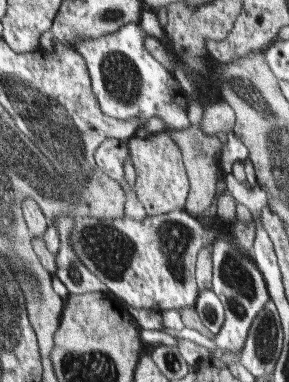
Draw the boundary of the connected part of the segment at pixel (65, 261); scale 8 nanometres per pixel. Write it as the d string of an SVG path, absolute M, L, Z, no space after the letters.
M59 216L52 219L60 237L60 247L56 255L56 277L65 285L68 295L83 295L87 293L106 292L108 287L99 278L94 277L89 268L77 257L70 246L70 231L77 218Z

